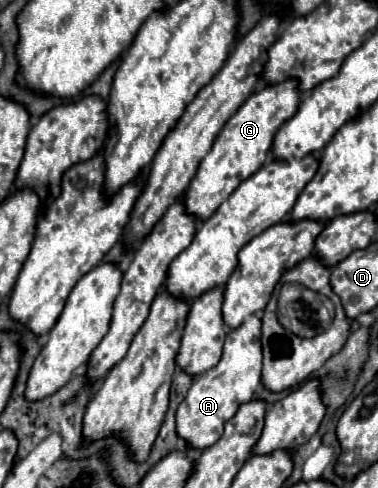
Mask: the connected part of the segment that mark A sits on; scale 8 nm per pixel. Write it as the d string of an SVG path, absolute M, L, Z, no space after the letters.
M257 314L247 316L247 320L227 334L223 356L217 366L197 376L189 394L177 408L177 434L187 440L195 450L205 450L217 442L223 434L225 422L229 422L237 408L251 400L255 388L261 382L263 350L261 350L261 318Z

